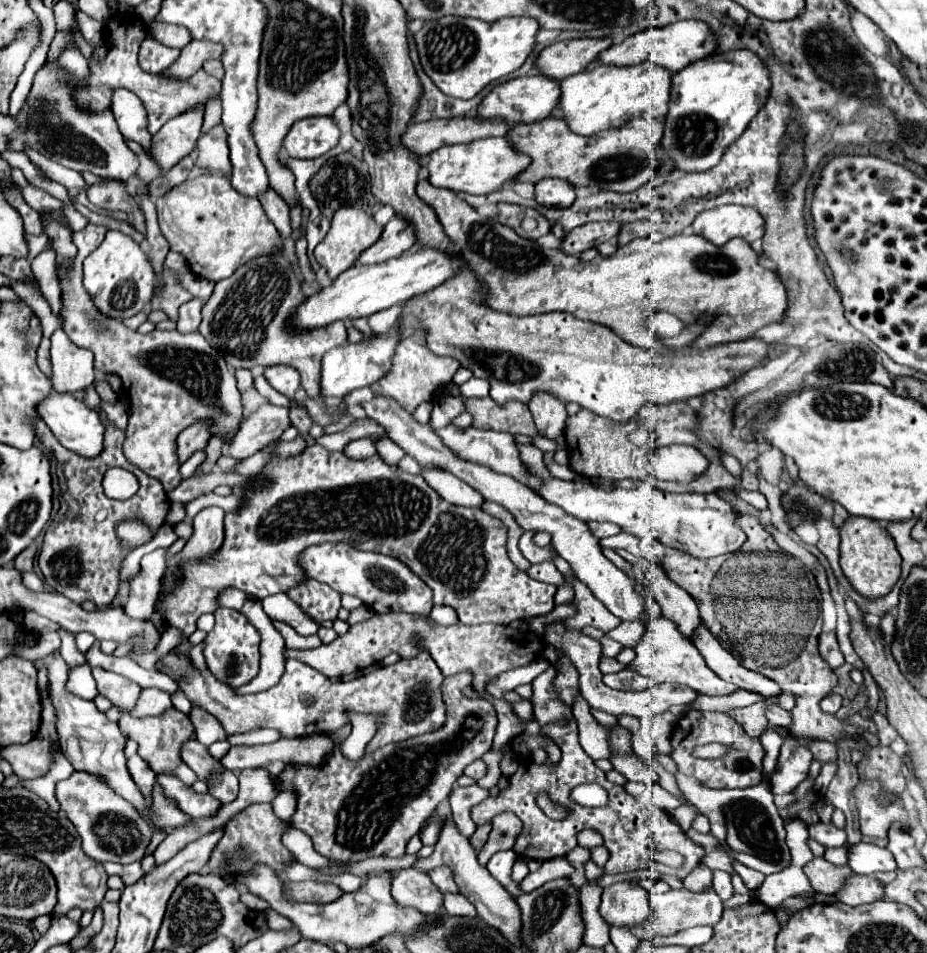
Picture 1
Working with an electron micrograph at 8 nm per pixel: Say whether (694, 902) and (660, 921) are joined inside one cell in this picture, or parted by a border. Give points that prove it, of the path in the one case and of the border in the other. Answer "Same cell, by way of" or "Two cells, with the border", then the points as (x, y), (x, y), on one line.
Same cell, by way of (680, 914)

